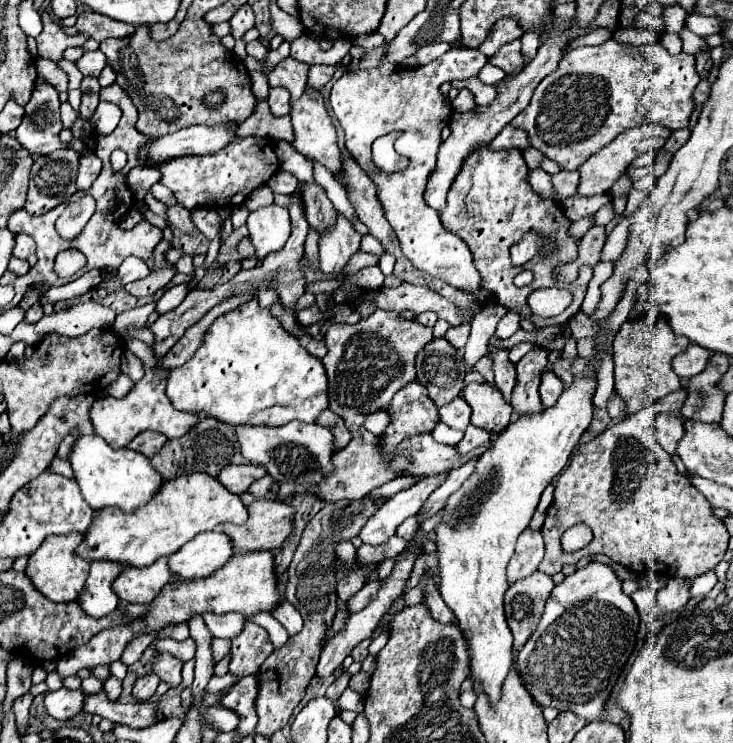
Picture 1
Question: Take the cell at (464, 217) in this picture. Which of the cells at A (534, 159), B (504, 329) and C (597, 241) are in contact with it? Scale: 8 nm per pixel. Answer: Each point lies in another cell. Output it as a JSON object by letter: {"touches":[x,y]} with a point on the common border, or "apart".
{"A":{"touches":[525,161]},"B":{"touches":[517,312]},"C":{"touches":[577,249]}}

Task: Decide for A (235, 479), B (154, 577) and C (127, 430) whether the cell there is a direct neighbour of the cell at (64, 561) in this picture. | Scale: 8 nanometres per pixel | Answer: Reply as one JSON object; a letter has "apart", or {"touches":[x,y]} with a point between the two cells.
{"A":"apart","B":"apart","C":"apart"}

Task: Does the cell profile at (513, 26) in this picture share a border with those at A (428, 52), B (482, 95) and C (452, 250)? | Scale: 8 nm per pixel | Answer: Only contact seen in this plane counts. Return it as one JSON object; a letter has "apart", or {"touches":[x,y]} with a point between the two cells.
{"A":"apart","B":"apart","C":{"touches":[482,52]}}

